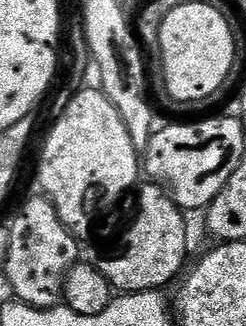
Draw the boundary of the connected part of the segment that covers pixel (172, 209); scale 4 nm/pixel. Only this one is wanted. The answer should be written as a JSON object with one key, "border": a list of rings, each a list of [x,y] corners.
{"border":[[[148,186],[152,187],[139,188],[140,208],[128,232],[108,252],[96,251],[90,256],[102,277],[106,277],[108,284],[120,293],[160,291],[186,267],[184,258],[188,255],[188,231],[184,228],[185,212],[159,186]]]}

